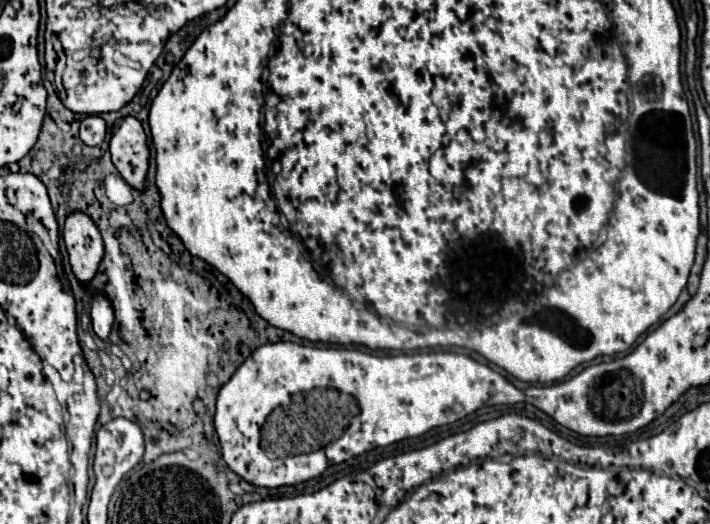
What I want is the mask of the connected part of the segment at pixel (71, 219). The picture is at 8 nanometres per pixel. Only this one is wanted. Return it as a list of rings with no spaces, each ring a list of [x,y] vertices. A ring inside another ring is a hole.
[[[83,212],[69,214],[63,228],[63,240],[75,278],[81,286],[89,284],[103,258],[103,240],[95,222]]]

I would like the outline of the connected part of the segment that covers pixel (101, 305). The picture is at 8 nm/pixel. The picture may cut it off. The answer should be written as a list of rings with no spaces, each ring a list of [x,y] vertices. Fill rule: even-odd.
[[[95,294],[93,308],[91,308],[91,320],[93,320],[95,334],[105,340],[109,336],[109,332],[111,332],[113,308],[111,308],[111,302],[103,294]]]

